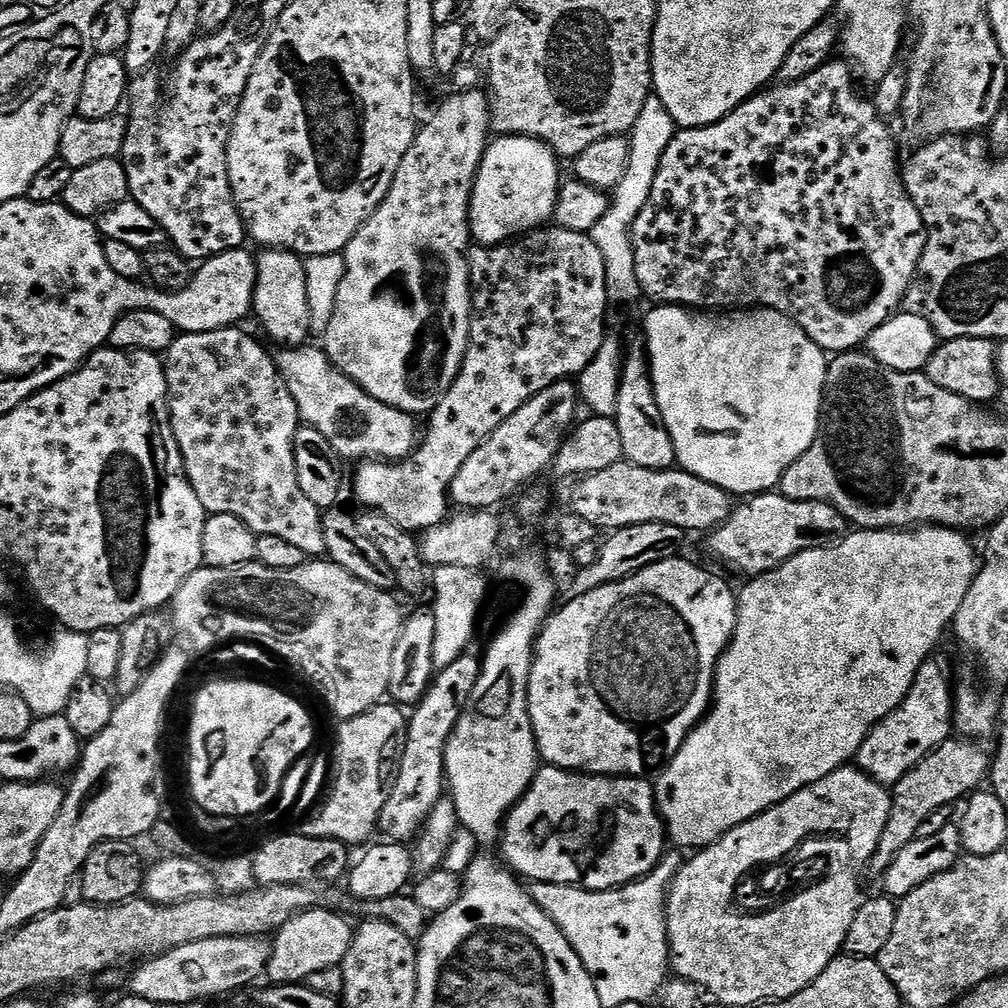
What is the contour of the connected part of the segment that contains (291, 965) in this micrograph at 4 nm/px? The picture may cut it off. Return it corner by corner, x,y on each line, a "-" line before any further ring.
310,908
307,912
299,912
294,918
287,920
275,933
272,940
271,956
267,962
266,976
272,984
298,984
307,981
310,974
318,974
318,970
339,968
346,958
346,950
350,950
353,925
348,925
341,913
331,908

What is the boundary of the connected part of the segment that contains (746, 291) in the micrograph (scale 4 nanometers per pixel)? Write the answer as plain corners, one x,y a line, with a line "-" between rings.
836,63
824,64
814,70
814,74
806,74
806,78
793,84
780,84
776,88
759,91
718,122
677,131
670,146
666,146
662,154
650,198
646,198
646,206
642,206
638,218
634,218
631,231
636,277
645,297
656,300
652,302
657,305
679,304
693,310
773,308
789,316
828,354
859,349
870,338
870,334
882,326
882,322
901,311
904,296
916,276
922,250
926,246
924,223
904,189
902,160
896,157
896,140
888,129
889,121
876,112
868,96
860,96
852,81
853,69
847,63

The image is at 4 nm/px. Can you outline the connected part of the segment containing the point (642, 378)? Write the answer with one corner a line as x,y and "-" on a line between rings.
629,355
625,359
624,369
620,375
620,397
614,419
618,426
618,434
622,437
622,457
627,463
642,466
646,470
663,472
677,467
676,447
670,438
670,430
666,430
662,410
658,410
658,398
654,394
648,362
643,355

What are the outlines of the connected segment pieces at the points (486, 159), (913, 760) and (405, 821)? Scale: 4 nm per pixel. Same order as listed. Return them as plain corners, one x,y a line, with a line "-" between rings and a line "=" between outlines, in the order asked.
532,136
493,139
484,151
470,198
468,230
471,239
480,246
507,244
545,227
556,215
562,183
559,163
556,153
=
936,658
922,662
906,698
882,722
872,727
872,733
856,752
855,763
871,780
885,786
900,781
926,754
930,754
954,732
954,688
=
466,651
458,658
454,658
450,666
439,669
433,676
426,694
411,709
400,768
386,798
386,806
382,806
378,825
379,831
384,831
389,841
411,841
419,833
421,824
426,822
434,806
445,797
444,751
450,734
454,734
454,726
458,726
458,718
462,718
466,706
470,703
470,694
474,694
474,686
478,686
480,677
482,660
477,653
475,656
474,652

